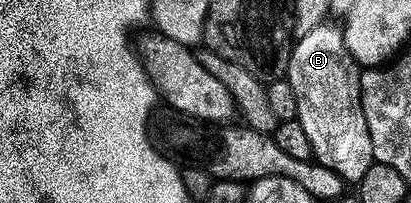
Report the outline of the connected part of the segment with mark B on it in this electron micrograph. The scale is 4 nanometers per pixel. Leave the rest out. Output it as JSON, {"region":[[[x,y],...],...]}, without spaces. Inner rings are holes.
{"region":[[[321,24],[292,44],[285,80],[289,87],[293,87],[293,95],[297,95],[297,120],[301,123],[305,135],[309,135],[314,160],[337,171],[337,175],[341,175],[347,183],[358,183],[365,171],[369,171],[369,167],[376,162],[373,155],[373,139],[369,139],[369,127],[365,123],[365,115],[359,102],[359,90],[355,87],[343,89],[343,81],[358,82],[359,74],[360,70],[343,45],[343,30],[338,24]]]}

